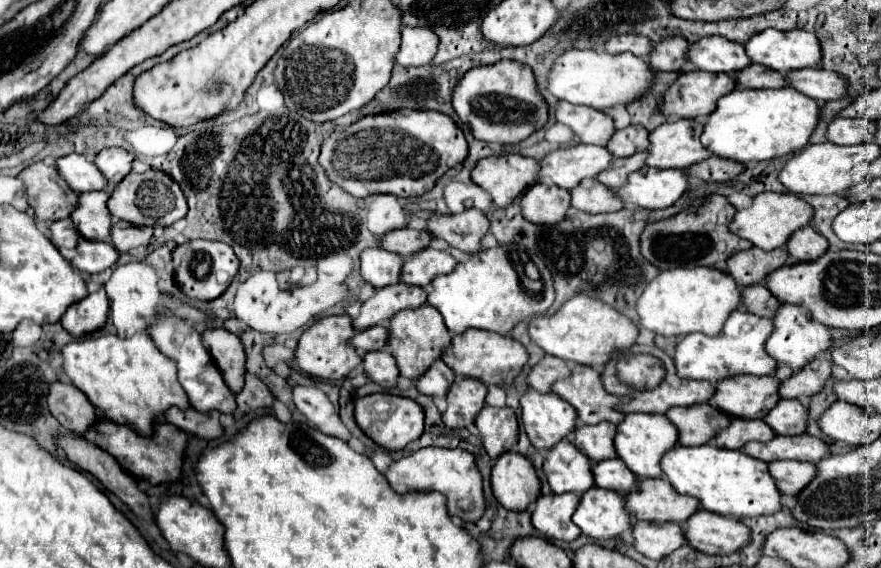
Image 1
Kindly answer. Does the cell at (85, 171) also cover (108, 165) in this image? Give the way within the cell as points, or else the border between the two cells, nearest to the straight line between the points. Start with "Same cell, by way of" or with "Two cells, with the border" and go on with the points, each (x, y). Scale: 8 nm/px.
Two cells, with the border (93, 161), (94, 165), (99, 169), (99, 172), (101, 172), (102, 177), (105, 177), (105, 180), (108, 182), (108, 188)

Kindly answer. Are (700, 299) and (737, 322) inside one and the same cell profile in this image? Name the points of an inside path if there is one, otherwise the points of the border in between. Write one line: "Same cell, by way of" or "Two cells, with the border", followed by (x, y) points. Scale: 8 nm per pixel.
Two cells, with the border (676, 338), (693, 332), (701, 332), (701, 334), (706, 334), (707, 336), (717, 335), (725, 325), (726, 319), (737, 310)

